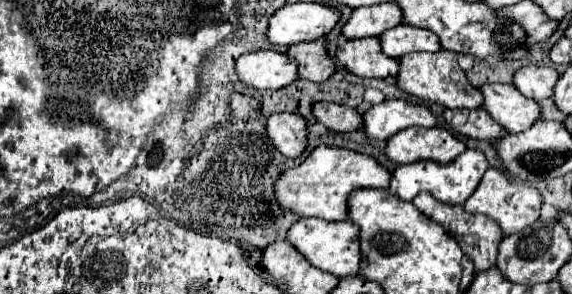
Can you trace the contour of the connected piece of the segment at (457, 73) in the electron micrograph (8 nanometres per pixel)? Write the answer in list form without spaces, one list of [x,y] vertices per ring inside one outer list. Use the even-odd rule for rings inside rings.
[[[444,49],[436,53],[408,53],[400,57],[400,71],[396,75],[396,85],[398,89],[416,99],[438,103],[446,109],[460,109],[460,107],[478,109],[482,105],[482,93],[468,83],[456,59],[458,59],[456,53]]]

